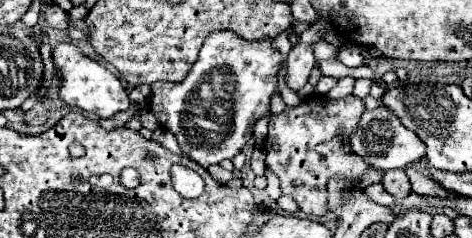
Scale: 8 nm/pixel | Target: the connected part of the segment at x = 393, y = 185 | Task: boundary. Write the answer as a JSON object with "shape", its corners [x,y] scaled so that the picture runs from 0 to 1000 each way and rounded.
{"shape":[[[820,714],[820,723],[811,723],[807,773],[837,832],[854,832],[854,824],[862,824],[871,807],[867,739],[858,731],[858,714]]]}

